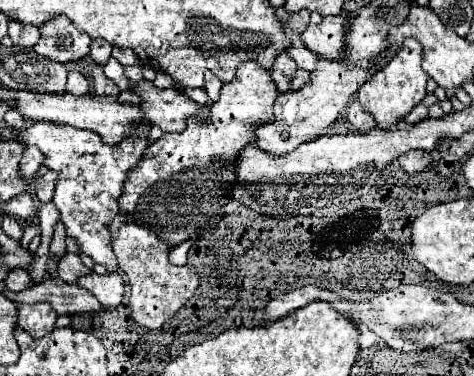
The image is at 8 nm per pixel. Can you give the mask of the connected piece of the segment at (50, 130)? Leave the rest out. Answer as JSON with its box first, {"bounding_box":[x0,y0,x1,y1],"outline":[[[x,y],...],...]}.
{"bounding_box":[17,123,151,273],"outline":[[[33,123],[29,129],[17,133],[17,141],[25,145],[35,145],[47,157],[43,165],[59,173],[59,181],[53,195],[53,205],[61,213],[65,233],[77,241],[81,253],[89,255],[95,263],[101,263],[109,273],[119,271],[117,259],[111,251],[109,225],[117,215],[117,199],[121,195],[121,185],[131,167],[141,159],[151,135],[151,125],[141,123],[135,127],[131,137],[123,139],[119,145],[103,145],[99,135],[93,131],[79,131],[75,127],[55,127],[55,123]]]}

